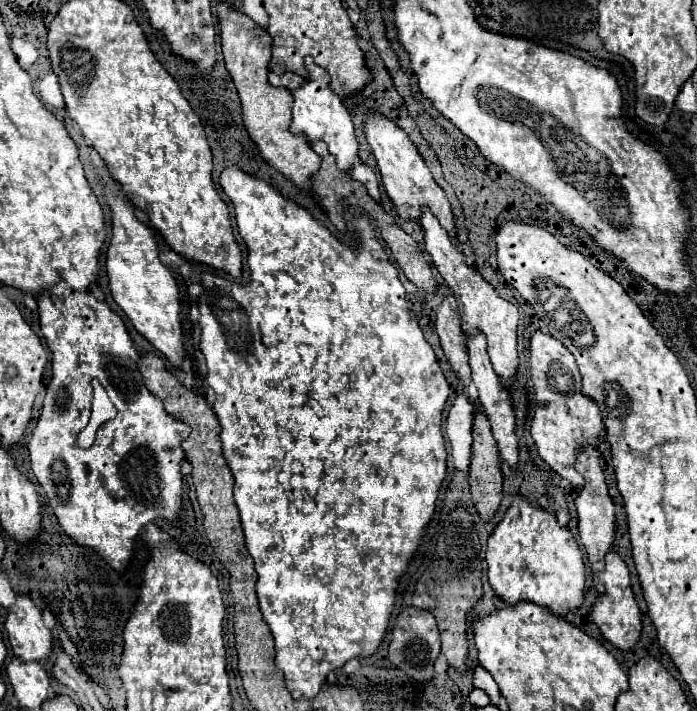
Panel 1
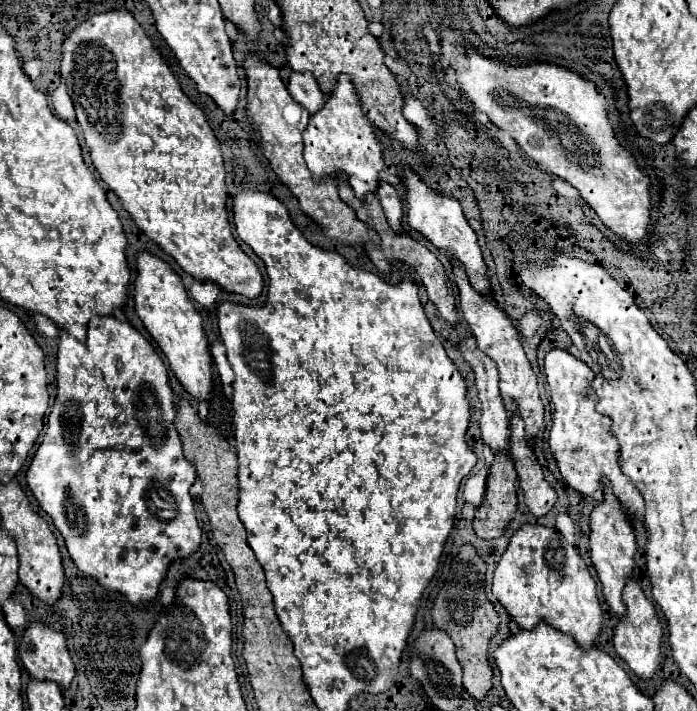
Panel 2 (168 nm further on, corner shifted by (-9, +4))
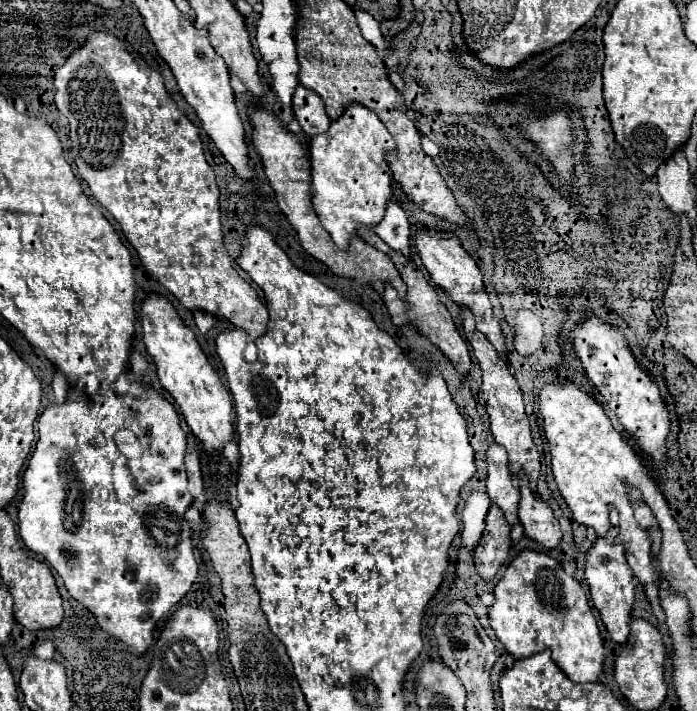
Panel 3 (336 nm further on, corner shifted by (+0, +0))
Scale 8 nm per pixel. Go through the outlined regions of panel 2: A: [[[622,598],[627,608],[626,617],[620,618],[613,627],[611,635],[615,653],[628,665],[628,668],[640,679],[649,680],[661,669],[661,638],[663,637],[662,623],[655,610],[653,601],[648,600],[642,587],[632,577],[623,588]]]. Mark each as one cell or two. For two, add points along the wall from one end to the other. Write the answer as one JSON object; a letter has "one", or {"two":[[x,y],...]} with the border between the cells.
{"A":"one"}

